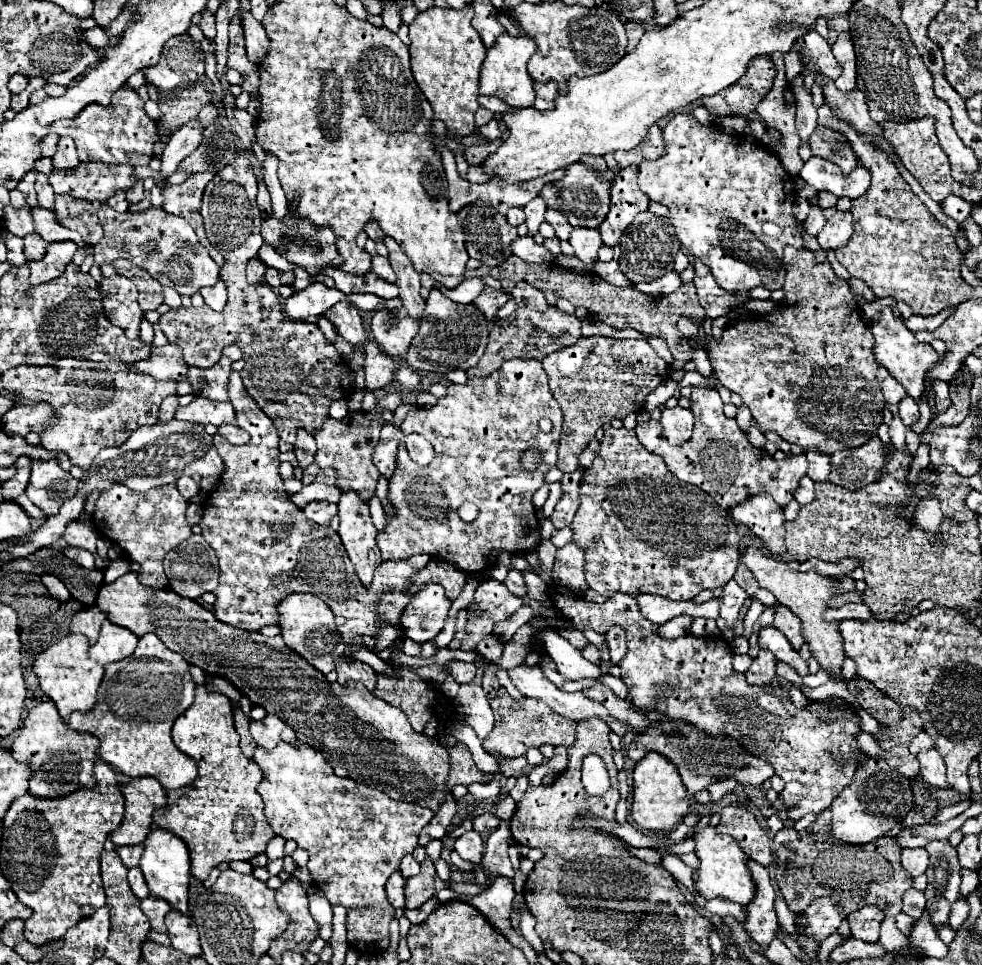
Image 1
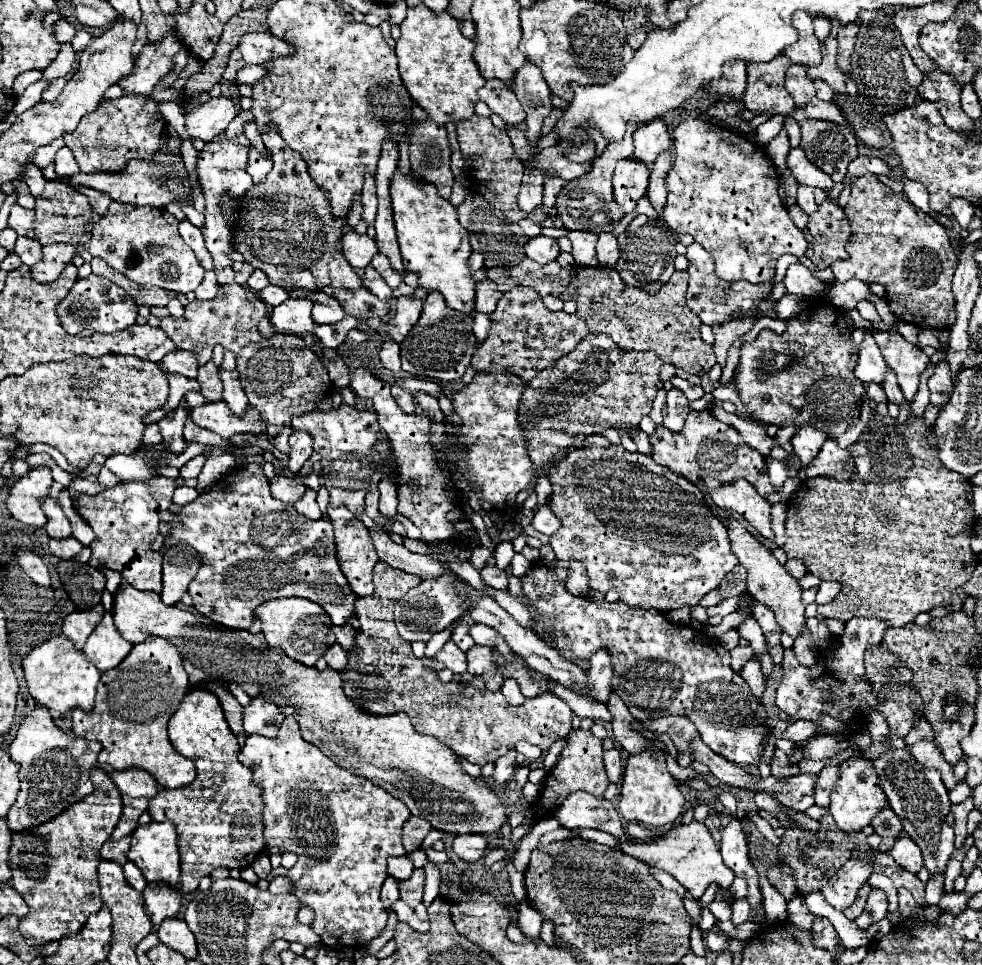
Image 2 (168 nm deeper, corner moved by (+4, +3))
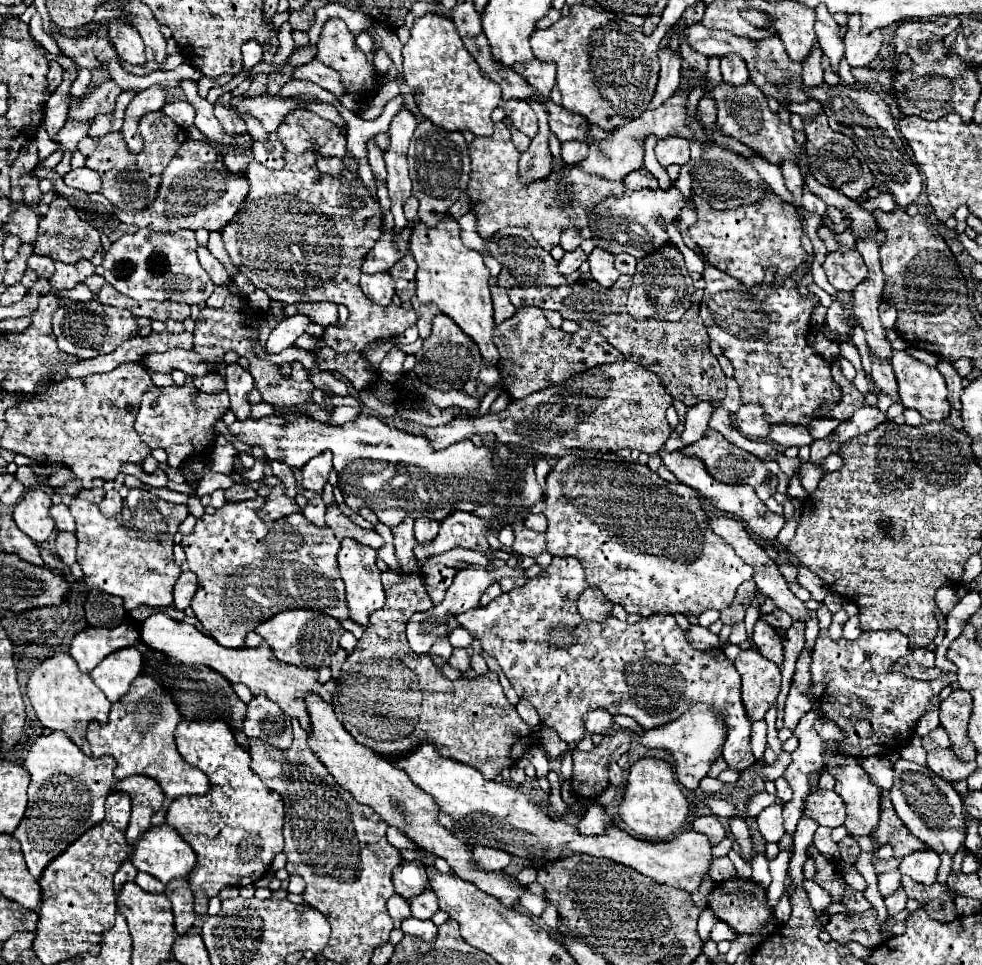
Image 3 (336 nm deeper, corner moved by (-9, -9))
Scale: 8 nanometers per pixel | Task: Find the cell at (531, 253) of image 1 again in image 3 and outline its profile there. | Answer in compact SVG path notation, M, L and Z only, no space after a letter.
M576 248L574 252L566 252L556 268L558 268L560 274L568 276L568 274L576 272L582 266L582 262L586 262L586 260L588 260L588 256L582 252L582 248Z

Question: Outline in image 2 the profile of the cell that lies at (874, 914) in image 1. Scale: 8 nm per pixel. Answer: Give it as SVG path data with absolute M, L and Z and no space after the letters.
M873 888L869 898L867 898L867 904L865 904L865 912L871 916L873 922L879 922L885 918L887 914L887 896L883 890L877 890Z

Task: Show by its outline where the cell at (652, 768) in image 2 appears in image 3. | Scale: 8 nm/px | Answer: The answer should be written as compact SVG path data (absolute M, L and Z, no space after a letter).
M640 758L630 766L630 774L624 786L624 796L618 804L618 816L622 822L632 828L636 834L646 838L672 838L680 832L686 816L688 816L688 802L682 794L676 776L664 760L656 758Z

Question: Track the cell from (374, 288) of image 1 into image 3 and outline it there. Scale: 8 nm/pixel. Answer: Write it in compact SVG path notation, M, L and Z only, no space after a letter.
M380 272L380 274L362 274L362 280L360 280L360 288L362 292L376 304L380 306L386 306L392 302L392 296L396 294L394 290L394 280L388 272Z

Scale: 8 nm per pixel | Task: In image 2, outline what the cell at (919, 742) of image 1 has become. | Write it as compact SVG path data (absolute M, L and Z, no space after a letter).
M921 720L921 722L905 736L905 744L907 744L907 746L911 746L911 744L915 744L915 742L919 742L919 740L933 740L933 730L931 730L931 726L929 726L927 720Z

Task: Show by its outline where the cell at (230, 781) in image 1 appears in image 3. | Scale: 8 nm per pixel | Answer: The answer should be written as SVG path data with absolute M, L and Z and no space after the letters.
M184 720L176 726L174 732L176 748L180 756L200 768L210 778L210 790L204 795L182 796L172 800L166 822L192 846L196 852L196 866L188 876L190 890L194 894L194 912L206 914L208 900L212 896L218 896L222 888L228 886L250 886L258 882L268 870L278 852L284 848L282 838L282 826L284 826L284 804L278 792L270 790L254 772L250 772L250 754L240 748L234 740L234 734L222 720L204 722L204 720Z

